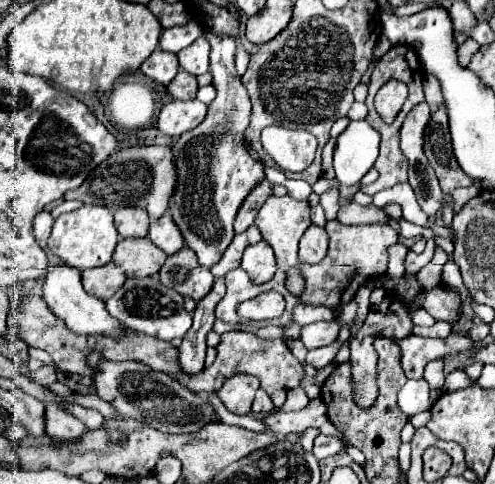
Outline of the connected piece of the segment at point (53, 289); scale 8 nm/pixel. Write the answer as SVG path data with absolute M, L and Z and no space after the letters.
M58 263L58 265L50 267L46 273L46 279L44 279L42 295L48 303L48 307L52 309L52 313L56 313L56 317L60 317L68 325L68 329L72 329L74 333L84 333L84 335L100 333L100 335L110 335L110 337L122 337L124 327L120 323L116 323L116 319L106 311L106 307L100 299L96 299L84 291L78 269L66 265L66 263Z

